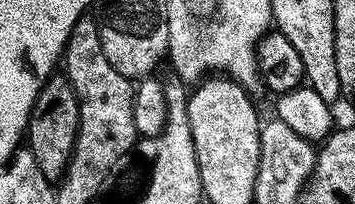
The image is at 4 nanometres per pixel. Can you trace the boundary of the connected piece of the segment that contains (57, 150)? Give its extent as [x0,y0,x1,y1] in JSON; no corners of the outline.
[25,75,79,183]

